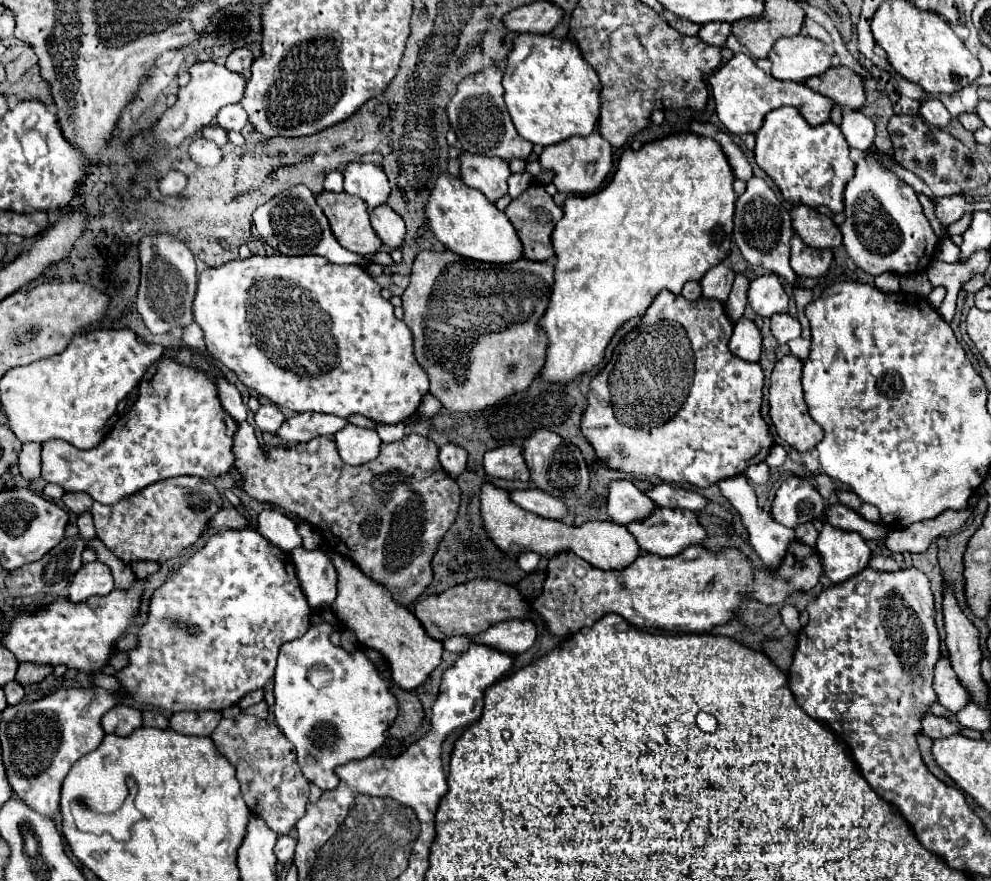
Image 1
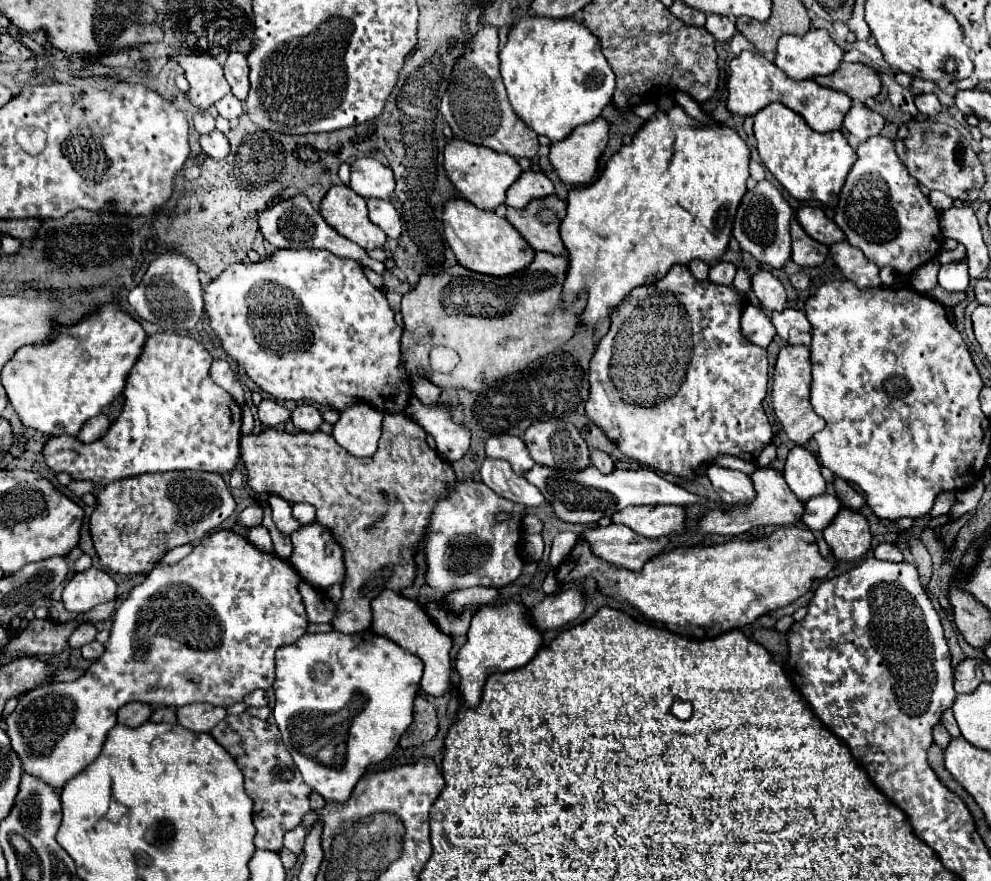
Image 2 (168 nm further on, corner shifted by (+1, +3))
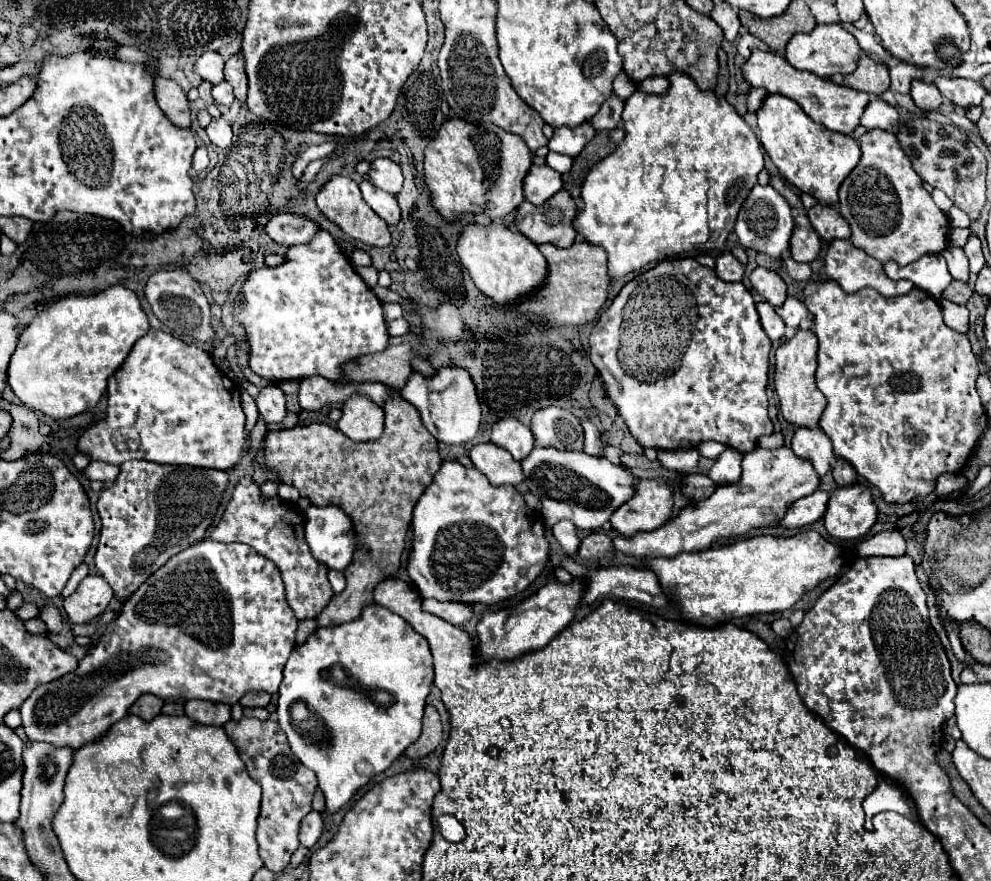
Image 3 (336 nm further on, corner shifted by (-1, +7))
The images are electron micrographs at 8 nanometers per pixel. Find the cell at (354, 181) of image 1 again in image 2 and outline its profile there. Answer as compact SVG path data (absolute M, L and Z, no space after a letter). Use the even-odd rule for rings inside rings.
M359 158L351 166L349 186L365 198L389 198L395 190L395 178L391 168L383 166L375 158Z

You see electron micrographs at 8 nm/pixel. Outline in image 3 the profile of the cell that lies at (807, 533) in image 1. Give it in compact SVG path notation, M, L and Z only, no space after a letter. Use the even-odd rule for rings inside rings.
M755 448L751 454L743 456L743 476L737 484L717 486L713 496L701 502L691 502L679 512L679 516L675 516L657 530L639 532L631 538L617 536L613 538L613 546L617 552L639 560L657 556L671 558L683 552L701 552L707 550L717 538L747 534L751 528L777 526L787 508L795 500L815 492L817 486L819 476L815 474L811 462L797 458L793 450Z

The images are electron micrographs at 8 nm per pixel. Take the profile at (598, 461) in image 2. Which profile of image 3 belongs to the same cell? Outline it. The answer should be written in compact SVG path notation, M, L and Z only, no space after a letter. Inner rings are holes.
M583 420L581 422L583 430L585 430L585 452L587 454L593 454L593 456L603 456L603 442L601 442L601 434L599 430L589 422L589 420Z

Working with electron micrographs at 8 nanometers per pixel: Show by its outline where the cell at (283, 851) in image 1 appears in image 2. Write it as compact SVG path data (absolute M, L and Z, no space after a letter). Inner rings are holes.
M299 824L295 830L285 834L285 840L283 840L285 848L289 848L295 854L301 854L303 852L303 844L305 844L305 836L307 836L307 826Z

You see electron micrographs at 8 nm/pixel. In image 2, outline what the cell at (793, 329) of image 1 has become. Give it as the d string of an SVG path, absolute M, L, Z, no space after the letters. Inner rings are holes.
M789 306L783 312L773 312L771 322L783 340L789 338L789 330L793 330L793 328L799 332L811 332L811 324L809 324L807 316L801 310L795 310Z

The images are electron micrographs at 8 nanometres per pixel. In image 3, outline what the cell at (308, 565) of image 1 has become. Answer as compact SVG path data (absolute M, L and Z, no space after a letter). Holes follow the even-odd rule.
M335 506L305 510L305 538L313 558L339 572L351 562L357 542L349 516Z

